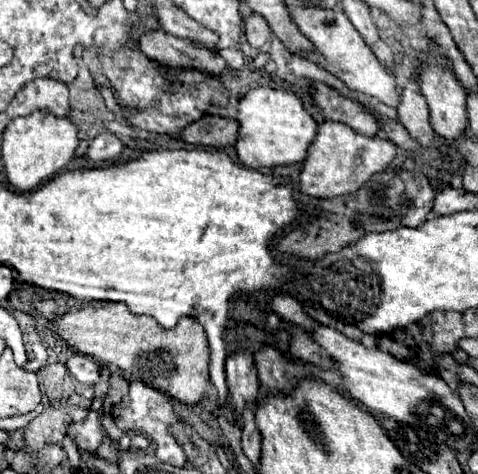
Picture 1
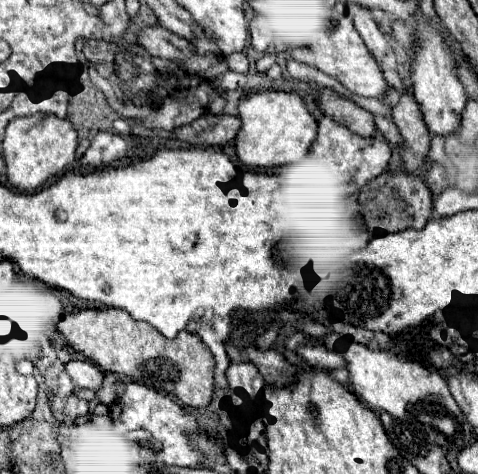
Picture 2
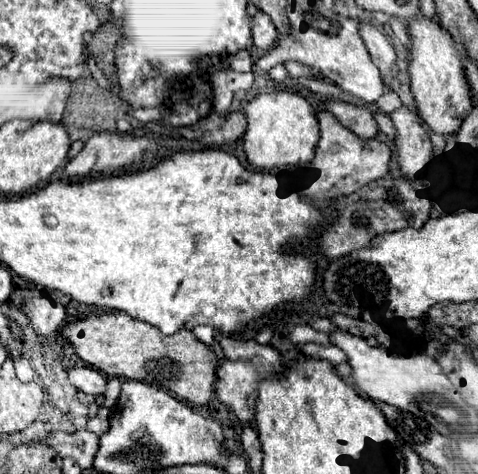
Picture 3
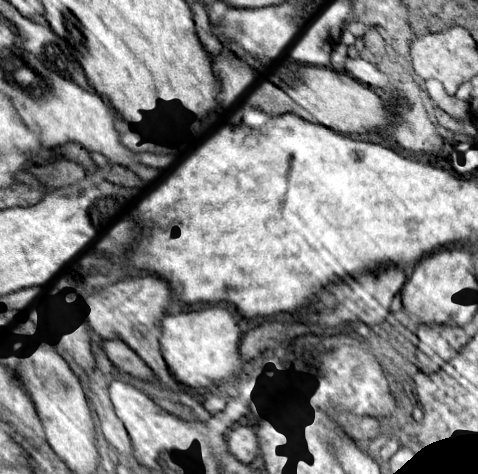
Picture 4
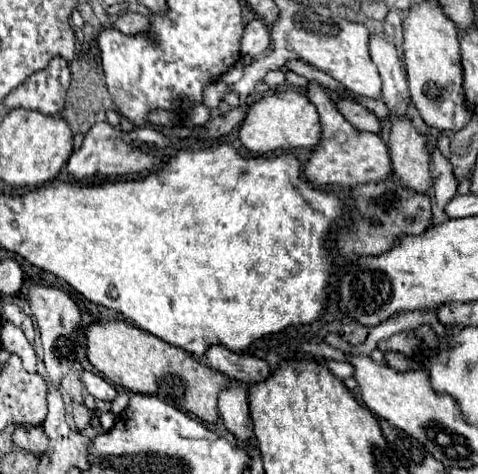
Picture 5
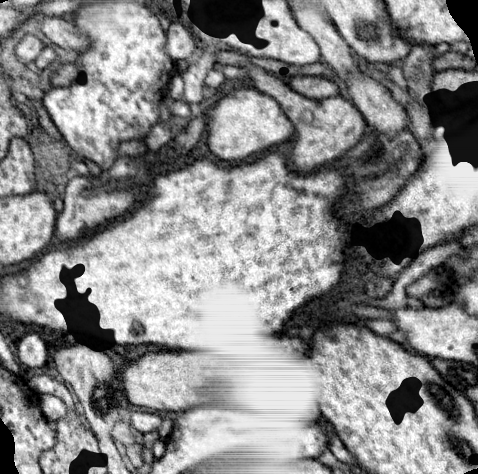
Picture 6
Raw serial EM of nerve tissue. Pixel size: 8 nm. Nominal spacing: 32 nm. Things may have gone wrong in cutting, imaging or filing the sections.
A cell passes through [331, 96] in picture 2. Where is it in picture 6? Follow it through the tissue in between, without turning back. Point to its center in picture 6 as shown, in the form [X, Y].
[317, 87]

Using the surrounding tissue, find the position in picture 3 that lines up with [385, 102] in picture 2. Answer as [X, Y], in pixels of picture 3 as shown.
[387, 105]

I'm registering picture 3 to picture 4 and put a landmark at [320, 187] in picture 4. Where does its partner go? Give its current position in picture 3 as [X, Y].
[154, 261]

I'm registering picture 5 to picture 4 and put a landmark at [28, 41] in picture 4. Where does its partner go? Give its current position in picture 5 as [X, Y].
[438, 469]

